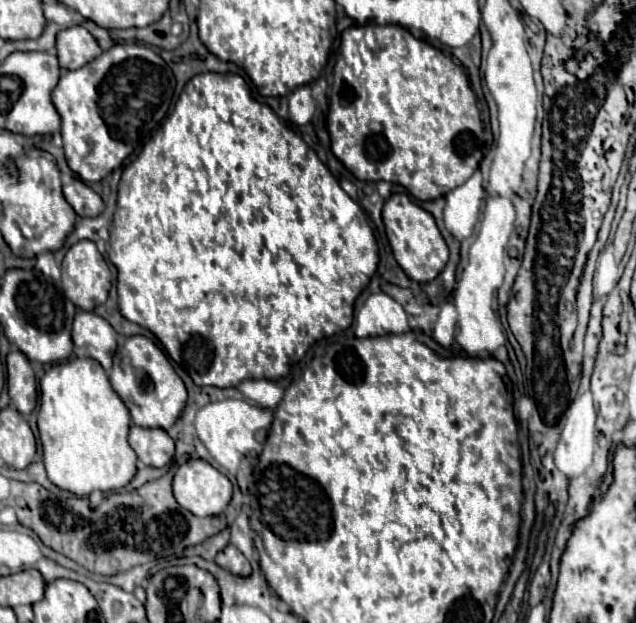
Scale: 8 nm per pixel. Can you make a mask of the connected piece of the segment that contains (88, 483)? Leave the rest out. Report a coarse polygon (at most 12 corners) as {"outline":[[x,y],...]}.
{"outline":[[100,363],[40,379],[48,479],[78,497],[136,473],[130,413]]}

